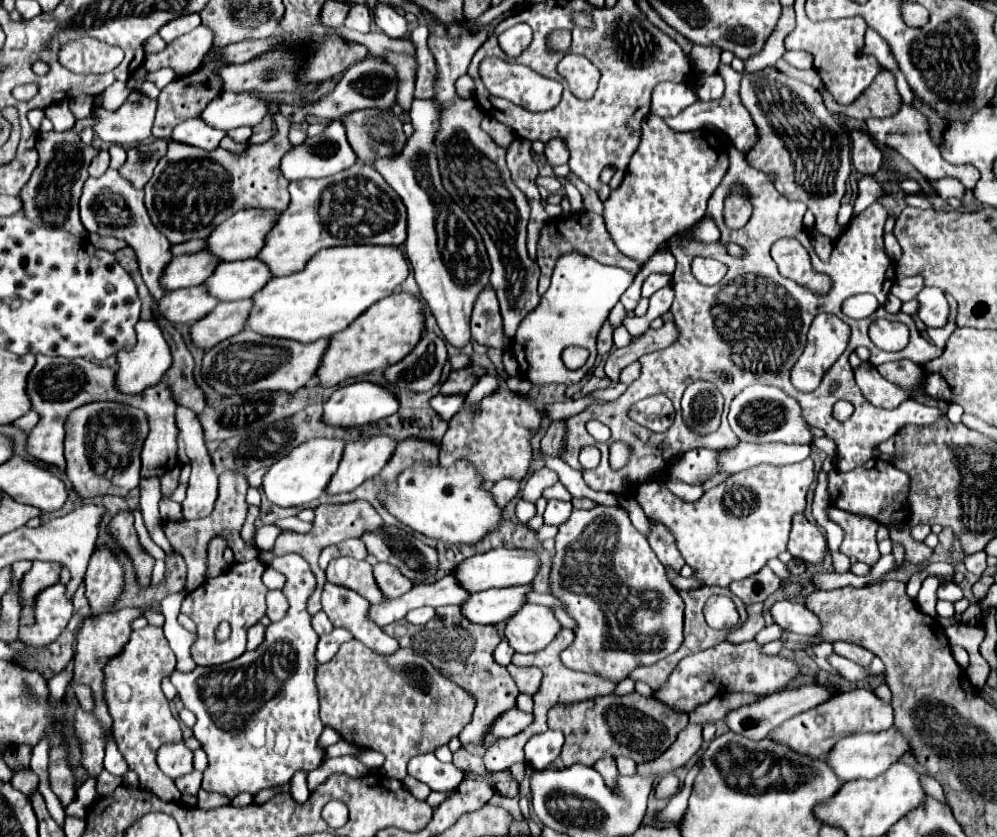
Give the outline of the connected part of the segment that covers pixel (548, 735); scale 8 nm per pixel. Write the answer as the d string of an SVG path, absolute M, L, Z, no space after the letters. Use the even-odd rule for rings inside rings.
M549 729L541 735L535 735L525 745L525 759L533 769L547 769L557 759L561 745L563 745L563 733Z

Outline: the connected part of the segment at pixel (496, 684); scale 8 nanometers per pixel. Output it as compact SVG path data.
M447 605L447 607L437 607L435 609L439 615L433 617L427 625L411 625L405 619L399 619L395 623L389 623L381 627L385 633L395 637L399 641L399 647L411 647L415 653L421 653L443 677L449 677L457 685L469 689L475 699L475 711L471 723L461 731L459 741L463 745L467 743L479 743L483 741L489 733L489 725L501 717L501 713L509 711L517 703L519 689L513 683L511 675L503 665L497 665L493 661L493 649L501 641L497 635L497 629L493 625L475 625L467 621L459 605Z

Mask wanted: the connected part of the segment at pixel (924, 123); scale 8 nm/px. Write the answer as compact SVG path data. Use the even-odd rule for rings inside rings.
M901 103L901 109L895 117L887 117L887 119L873 119L867 121L867 129L869 135L873 137L875 143L893 147L897 153L901 153L905 159L909 159L909 163L923 175L929 179L939 179L939 177L957 177L967 189L973 189L979 181L979 169L973 165L949 165L937 145L933 143L933 139L929 137L929 117L925 113L921 113L919 109L915 109L915 105L905 105Z

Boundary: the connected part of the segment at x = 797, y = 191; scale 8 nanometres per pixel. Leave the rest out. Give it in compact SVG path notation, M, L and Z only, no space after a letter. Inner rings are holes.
M769 65L761 71L743 77L741 99L759 131L759 143L747 153L749 165L765 173L773 171L777 175L775 189L789 199L803 201L813 211L815 233L837 239L843 233L843 227L837 225L837 211L841 207L841 197L845 195L845 181L849 179L851 173L851 153L849 153L849 137L843 135L839 125L833 121L831 113L823 105L821 93L805 85L803 81L777 71L775 65Z

